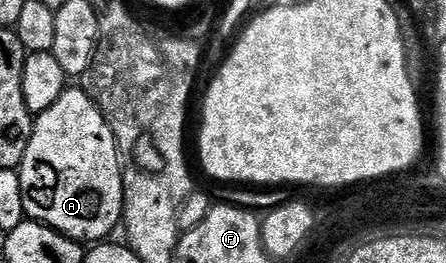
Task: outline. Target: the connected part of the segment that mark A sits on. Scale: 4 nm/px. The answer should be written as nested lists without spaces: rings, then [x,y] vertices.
[[[65,90],[59,97],[59,101],[55,101],[55,105],[51,105],[51,109],[40,112],[34,118],[31,141],[27,145],[27,153],[23,153],[23,161],[19,168],[19,174],[23,189],[23,209],[30,220],[44,223],[47,227],[54,227],[61,235],[66,235],[69,239],[76,239],[85,245],[96,245],[108,240],[112,236],[109,234],[116,227],[118,230],[125,213],[125,190],[123,189],[123,177],[121,176],[121,155],[117,152],[117,142],[115,141],[115,133],[111,133],[111,125],[107,125],[103,113],[95,105],[95,101],[91,96],[89,96],[88,90]]]

